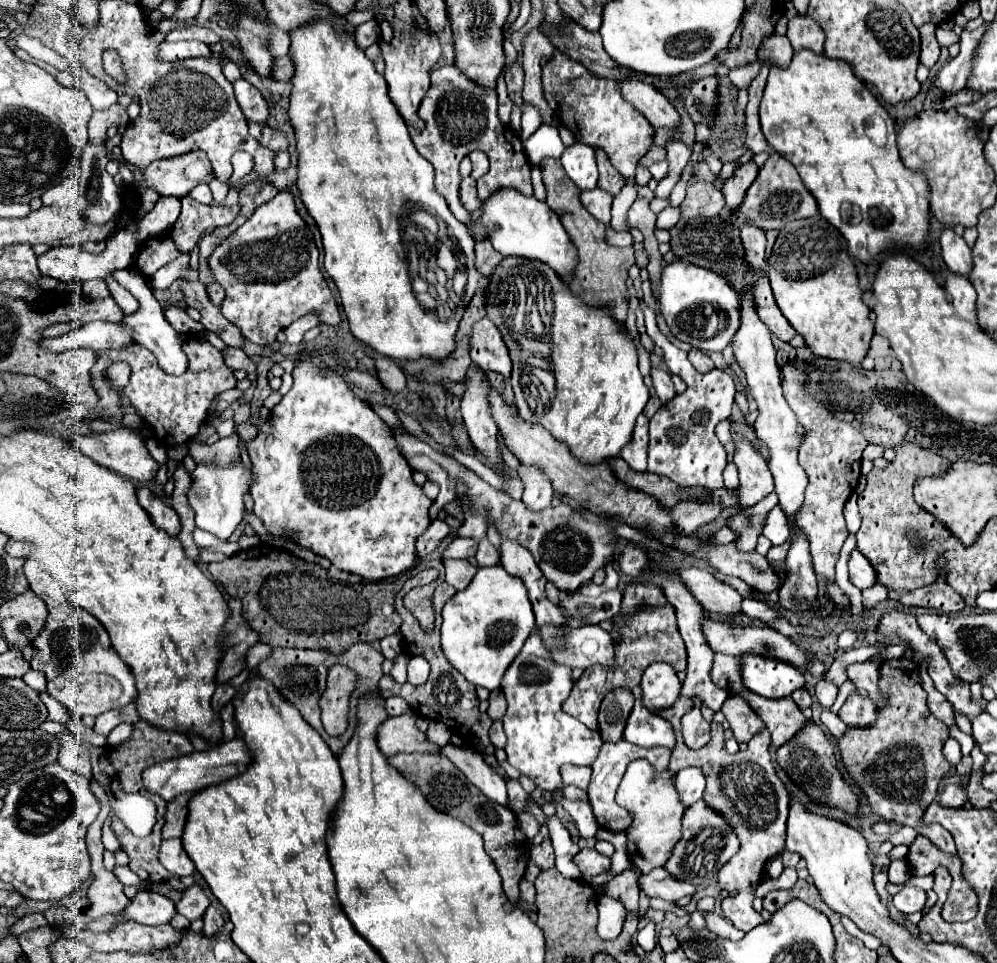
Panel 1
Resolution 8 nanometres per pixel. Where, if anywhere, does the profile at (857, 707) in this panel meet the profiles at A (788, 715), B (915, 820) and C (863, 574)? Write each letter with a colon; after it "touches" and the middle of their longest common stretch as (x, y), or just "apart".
A: apart
B: touches (867, 725)
C: apart

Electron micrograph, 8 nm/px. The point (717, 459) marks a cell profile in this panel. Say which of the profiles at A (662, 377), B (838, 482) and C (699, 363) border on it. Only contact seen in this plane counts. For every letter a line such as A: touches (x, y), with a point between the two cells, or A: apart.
A: touches (670, 400)
B: apart
C: touches (695, 368)

